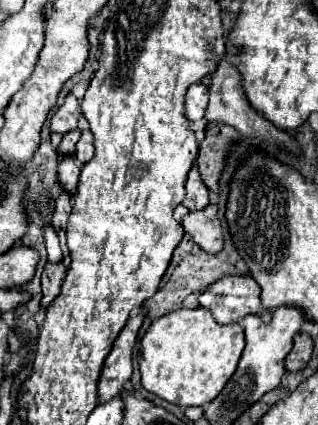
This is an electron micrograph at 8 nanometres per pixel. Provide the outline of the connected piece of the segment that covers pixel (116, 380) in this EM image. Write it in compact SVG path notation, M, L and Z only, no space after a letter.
M144 312L132 316L126 322L124 330L118 334L118 338L116 338L106 362L104 362L104 370L100 372L100 386L98 386L100 398L98 398L98 402L108 402L108 398L114 398L116 394L120 394L124 384L130 380L130 376L132 376L132 350L134 350L142 320L144 320Z

